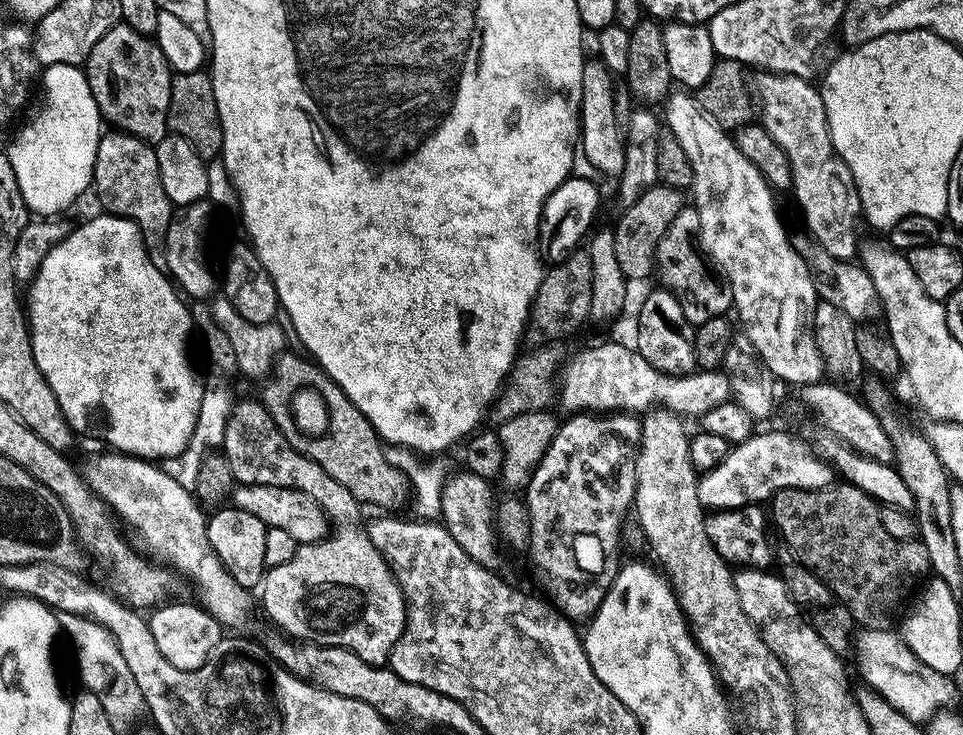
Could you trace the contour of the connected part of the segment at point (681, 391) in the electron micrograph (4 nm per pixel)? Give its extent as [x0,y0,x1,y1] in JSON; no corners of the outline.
[562,344,732,418]

